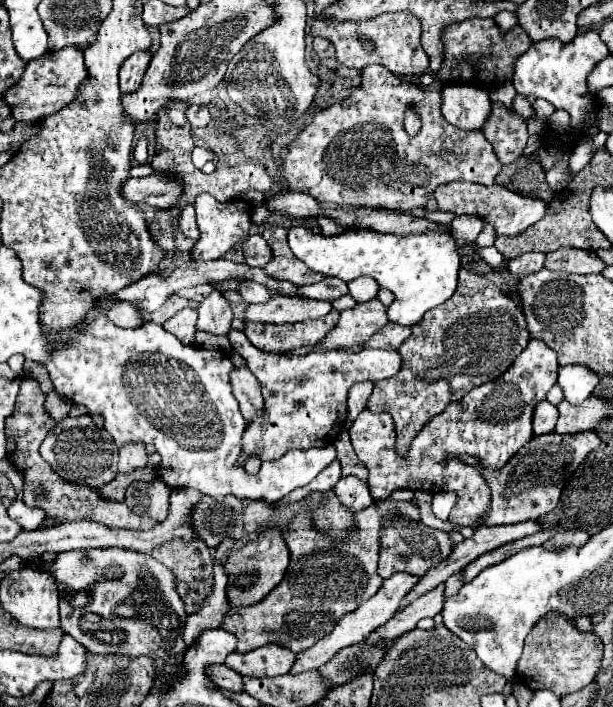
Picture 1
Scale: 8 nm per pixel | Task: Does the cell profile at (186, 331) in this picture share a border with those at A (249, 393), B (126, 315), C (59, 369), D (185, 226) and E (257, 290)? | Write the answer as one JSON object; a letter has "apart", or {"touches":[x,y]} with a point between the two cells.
{"A":"apart","B":"apart","C":{"touches":[176,337]},"D":"apart","E":"apart"}

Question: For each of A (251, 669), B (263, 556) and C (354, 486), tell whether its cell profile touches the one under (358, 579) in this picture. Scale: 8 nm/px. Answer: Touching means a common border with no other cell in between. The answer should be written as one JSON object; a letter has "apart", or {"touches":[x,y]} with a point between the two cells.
{"A":{"touches":[268,642]},"B":{"touches":[277,583]},"C":{"touches":[363,507]}}

